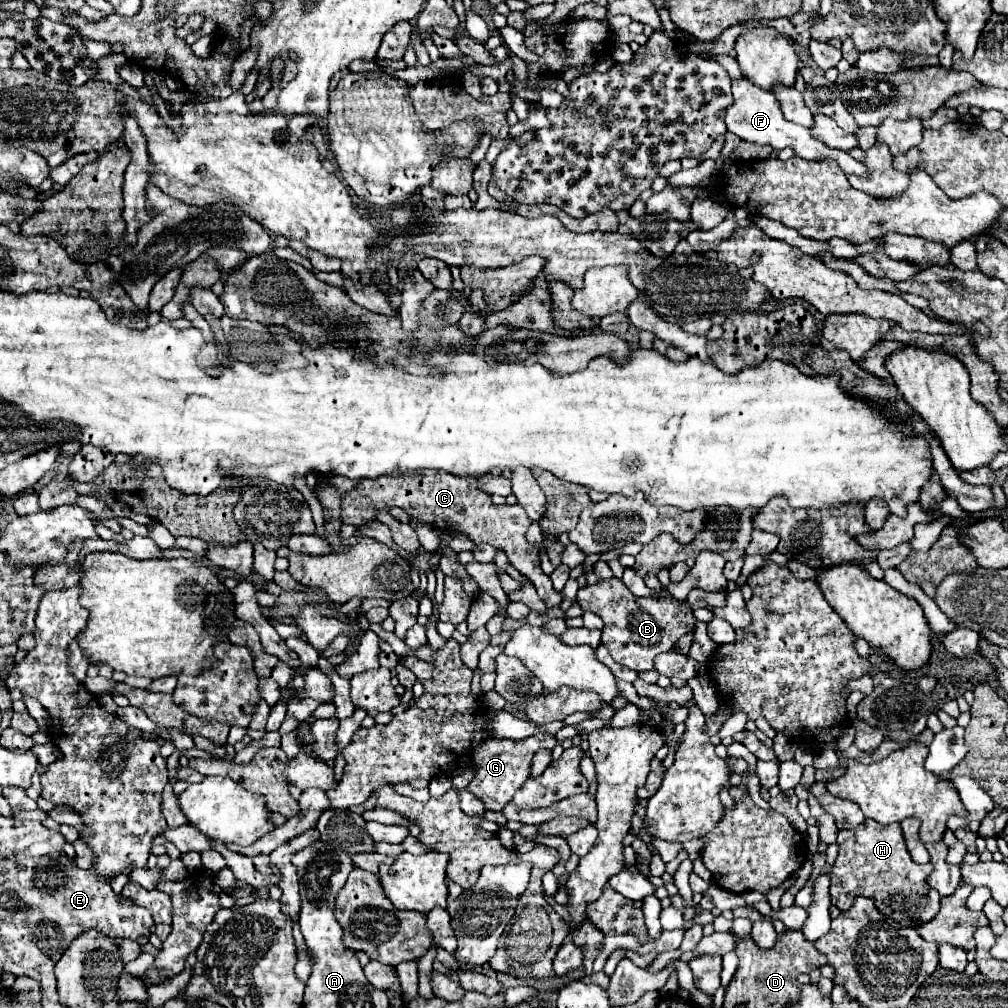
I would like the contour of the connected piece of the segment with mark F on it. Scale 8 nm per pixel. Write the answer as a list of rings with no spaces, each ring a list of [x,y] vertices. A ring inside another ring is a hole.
[[[748,78],[742,80],[734,80],[732,82],[732,96],[734,102],[732,106],[728,106],[726,110],[726,126],[732,134],[740,136],[746,142],[754,142],[754,144],[768,144],[774,150],[782,150],[782,148],[794,148],[794,152],[804,158],[804,160],[818,160],[818,156],[824,156],[824,160],[836,160],[840,164],[840,168],[844,170],[844,174],[856,174],[856,176],[868,176],[866,168],[862,162],[854,160],[852,156],[848,156],[844,150],[836,150],[836,148],[828,148],[824,142],[816,140],[810,134],[810,128],[804,128],[800,124],[792,124],[782,116],[780,110],[780,102],[776,100],[772,90],[764,90],[756,84],[752,84]]]

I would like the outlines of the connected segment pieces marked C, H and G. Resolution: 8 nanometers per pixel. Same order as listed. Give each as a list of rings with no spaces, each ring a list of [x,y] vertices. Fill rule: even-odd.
[[[406,472],[402,476],[380,476],[376,480],[360,480],[350,492],[342,494],[342,512],[340,522],[352,524],[352,526],[364,526],[370,522],[376,512],[390,510],[394,506],[400,506],[410,518],[416,518],[424,524],[434,524],[444,528],[442,532],[462,532],[466,534],[474,544],[492,544],[496,548],[502,548],[510,560],[510,564],[524,574],[538,590],[540,598],[546,602],[548,608],[556,608],[562,604],[562,594],[558,594],[552,588],[550,578],[540,570],[540,550],[538,546],[532,546],[526,542],[526,530],[530,526],[530,518],[526,516],[524,508],[520,504],[502,504],[496,506],[490,500],[490,494],[480,490],[476,486],[476,480],[464,476],[452,476],[448,472]]]
[[[866,818],[852,830],[838,830],[838,858],[830,872],[830,896],[832,904],[840,910],[848,910],[856,896],[872,898],[876,908],[898,922],[902,928],[918,928],[930,922],[940,910],[940,894],[928,884],[930,864],[916,864],[904,844],[902,828],[894,824],[878,824]]]
[[[448,638],[442,648],[432,650],[432,660],[418,656],[404,656],[404,666],[414,672],[424,686],[424,694],[416,706],[394,716],[388,724],[360,728],[354,732],[352,742],[344,748],[346,760],[344,776],[336,790],[328,790],[330,808],[350,808],[364,804],[372,788],[382,784],[410,784],[414,788],[428,788],[436,776],[452,774],[460,768],[472,768],[474,778],[468,790],[484,802],[486,810],[502,812],[504,804],[512,800],[512,792],[530,776],[530,762],[538,748],[554,748],[552,734],[532,734],[524,740],[508,740],[492,736],[488,730],[488,708],[482,700],[470,696],[472,670],[460,660],[460,644]],[[372,736],[380,736],[372,744]],[[438,736],[438,742],[432,738]]]

